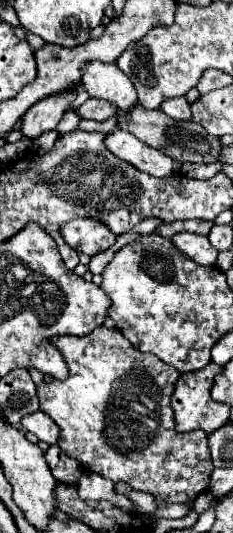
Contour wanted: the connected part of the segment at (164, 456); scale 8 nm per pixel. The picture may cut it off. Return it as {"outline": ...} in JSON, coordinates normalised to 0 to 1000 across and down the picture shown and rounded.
{"outline":[[[425,612],[391,627],[356,634],[322,630],[253,630],[227,634],[245,653],[262,657],[288,687],[296,709],[279,717],[193,709],[193,717],[159,728],[167,758],[193,777],[236,788],[262,803],[253,837],[262,844],[356,871],[356,882],[433,889],[485,904],[545,904],[571,919],[639,923],[674,949],[700,946],[803,946],[828,957],[837,934],[897,916],[914,867],[897,852],[897,814],[863,811],[760,811],[751,784],[734,769],[734,739],[768,694],[717,687],[665,664],[614,664],[511,627],[494,615]]]}

